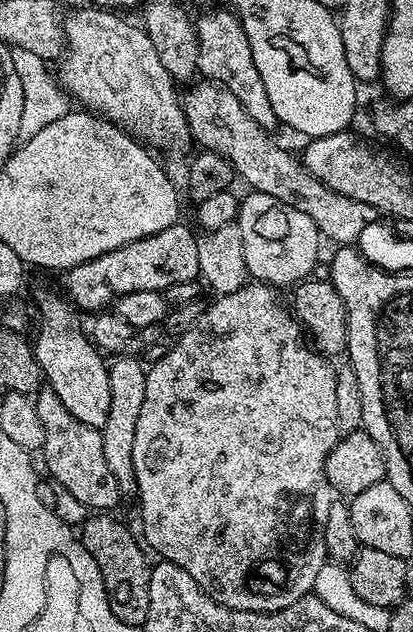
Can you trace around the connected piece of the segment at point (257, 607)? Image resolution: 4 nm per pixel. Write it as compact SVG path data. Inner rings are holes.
M245 283L237 291L216 296L216 301L204 308L201 319L197 319L197 323L193 323L193 327L189 327L189 331L181 334L175 345L168 348L165 359L148 368L145 403L141 403L141 416L137 418L137 432L133 439L135 490L139 497L139 521L143 524L141 537L146 548L152 554L160 553L158 556L162 560L189 571L189 575L197 579L218 605L254 613L276 613L308 596L314 590L317 571L328 564L323 528L325 519L329 519L333 490L325 475L325 463L329 451L333 451L341 436L337 423L336 366L331 366L327 362L330 360L318 349L309 347L304 330L284 298L283 301L279 298L279 293L280 290L273 285Z

